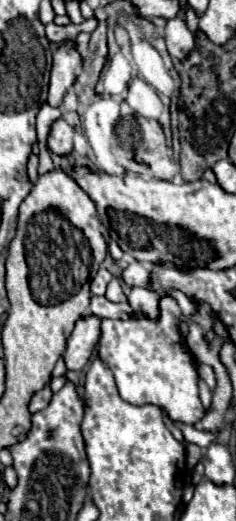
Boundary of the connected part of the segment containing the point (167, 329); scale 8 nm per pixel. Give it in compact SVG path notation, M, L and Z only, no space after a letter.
M172 298L160 302L160 318L102 320L102 338L98 344L100 356L114 372L120 396L130 404L156 404L168 410L172 420L196 424L204 416L204 406L198 398L198 372L192 354L188 352L178 332L180 308Z

